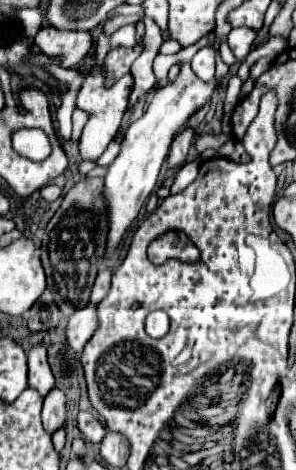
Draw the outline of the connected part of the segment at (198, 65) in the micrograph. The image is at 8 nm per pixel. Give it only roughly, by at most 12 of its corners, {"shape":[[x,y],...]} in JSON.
{"shape":[[199,49],[191,69],[203,81],[215,75],[215,49]]}

